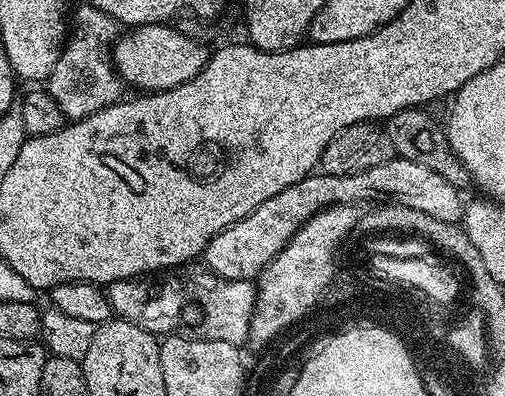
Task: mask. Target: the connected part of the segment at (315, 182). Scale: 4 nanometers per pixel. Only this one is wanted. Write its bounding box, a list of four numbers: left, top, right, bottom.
[202,158,466,281]

